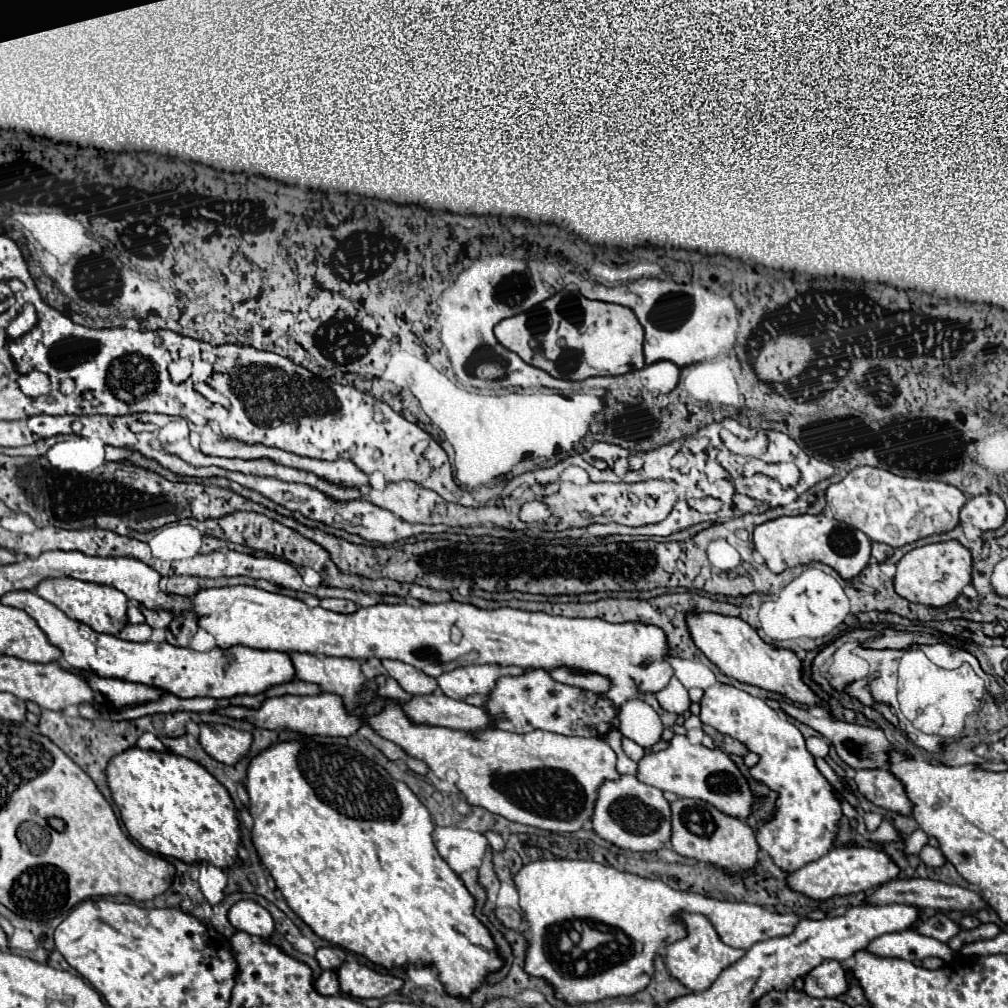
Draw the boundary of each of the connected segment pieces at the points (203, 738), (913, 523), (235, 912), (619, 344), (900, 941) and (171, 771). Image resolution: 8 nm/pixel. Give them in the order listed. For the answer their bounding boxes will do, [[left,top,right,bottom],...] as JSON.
[[199,724,253,766],[827,466,967,548],[229,900,275,938],[495,290,645,380],[865,930,953,970],[107,746,241,870]]

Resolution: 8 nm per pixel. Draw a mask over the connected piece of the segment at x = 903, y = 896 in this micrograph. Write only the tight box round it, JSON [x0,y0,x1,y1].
[869,880,985,910]

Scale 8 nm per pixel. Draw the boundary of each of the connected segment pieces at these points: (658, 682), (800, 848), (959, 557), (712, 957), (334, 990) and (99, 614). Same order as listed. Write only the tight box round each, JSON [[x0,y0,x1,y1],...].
[[189,586,673,706],[699,682,843,872],[893,540,971,608],[665,912,745,992],[313,970,339,996],[35,578,127,636]]

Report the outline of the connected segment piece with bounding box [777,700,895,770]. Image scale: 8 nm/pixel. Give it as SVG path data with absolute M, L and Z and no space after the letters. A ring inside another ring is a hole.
M777 700L777 702L779 702L781 710L783 710L787 716L791 716L791 718L795 718L795 720L799 720L799 722L811 726L815 732L819 732L821 736L825 736L825 738L835 746L839 758L841 758L845 764L849 764L853 770L861 770L861 768L887 768L887 752L889 752L891 748L895 748L895 746L885 738L883 730L879 730L879 728L865 728L865 726L859 726L859 724L847 724L847 722L835 720L835 718L831 718L831 716L815 718L815 716L811 716L805 708L801 708L801 706L785 704L785 702L781 702L781 700Z

